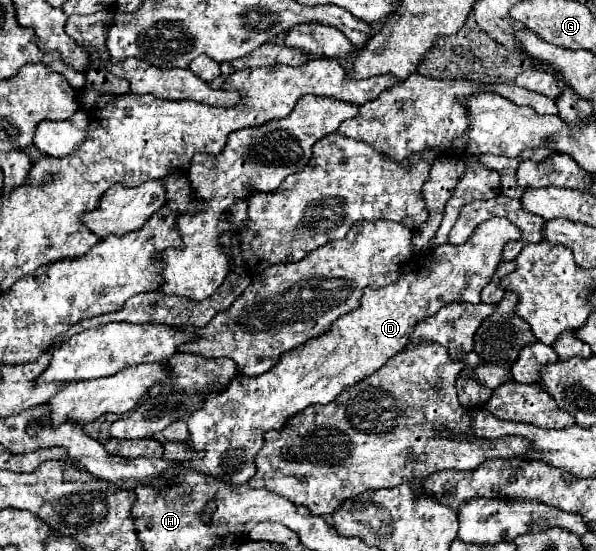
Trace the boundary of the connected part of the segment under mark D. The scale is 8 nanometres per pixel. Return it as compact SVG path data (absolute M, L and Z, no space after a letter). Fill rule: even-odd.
M495 217L485 221L485 225L479 225L479 229L473 233L471 241L463 243L463 245L439 245L437 247L437 261L431 257L431 265L423 267L423 271L413 271L407 275L401 275L397 281L393 281L387 287L381 289L363 289L363 297L361 297L361 305L357 309L353 309L351 313L347 313L345 317L339 317L331 329L311 341L305 341L301 347L293 349L291 353L285 353L279 363L269 369L263 375L255 375L255 377L247 377L247 375L237 375L231 385L217 395L207 397L207 405L203 405L203 409L199 409L199 413L193 413L187 419L189 425L189 445L195 451L201 451L203 457L201 461L189 461L191 467L199 469L201 473L213 475L229 485L243 485L247 483L253 475L255 475L255 455L257 451L263 447L263 435L271 429L279 431L283 429L283 421L287 421L287 417L303 411L309 405L315 403L331 403L335 401L337 395L341 395L347 387L359 383L363 377L373 375L379 367L383 367L393 355L401 353L407 343L413 337L415 325L419 321L425 321L427 317L435 315L443 305L449 303L479 303L479 293L481 289L493 279L495 269L501 261L501 251L503 245L511 239L519 237L519 231L515 229L515 225L511 225L511 221Z

